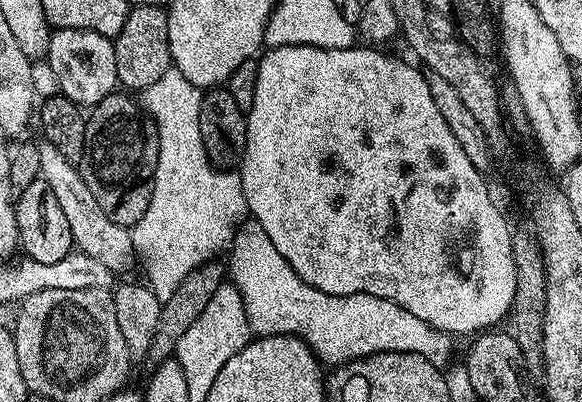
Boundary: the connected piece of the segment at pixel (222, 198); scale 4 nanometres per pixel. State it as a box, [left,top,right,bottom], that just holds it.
[129,68,248,303]

